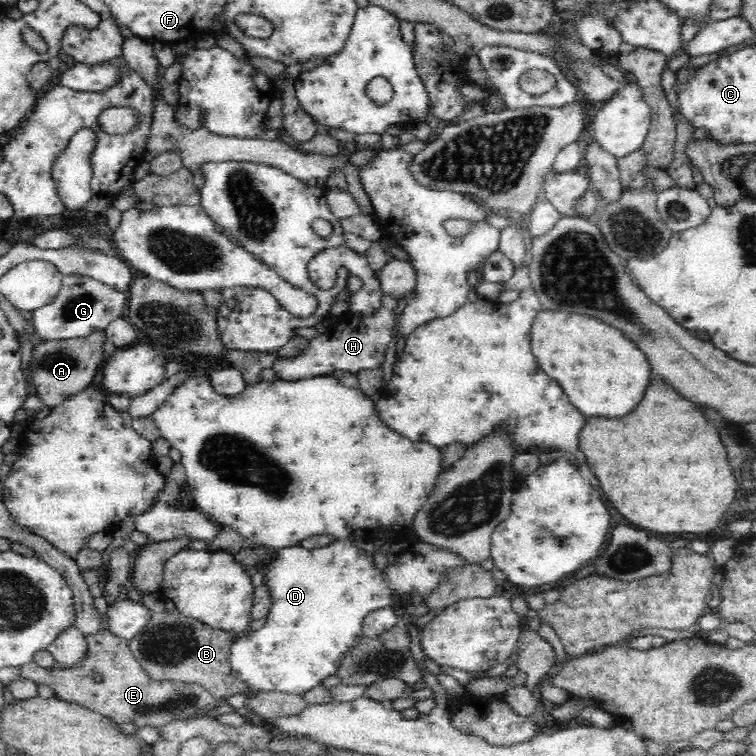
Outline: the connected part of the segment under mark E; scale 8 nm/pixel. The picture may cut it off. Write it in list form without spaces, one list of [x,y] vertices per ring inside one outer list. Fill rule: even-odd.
[[[104,627],[86,636],[86,641],[88,641],[87,658],[82,665],[50,673],[48,668],[28,662],[19,667],[22,677],[36,684],[49,686],[58,698],[98,712],[110,718],[116,725],[133,722],[137,725],[137,730],[145,726],[159,730],[164,724],[170,724],[178,718],[205,716],[207,711],[222,704],[222,699],[212,697],[198,684],[172,681],[158,683],[150,679],[144,668],[134,659],[129,641],[116,636]]]

